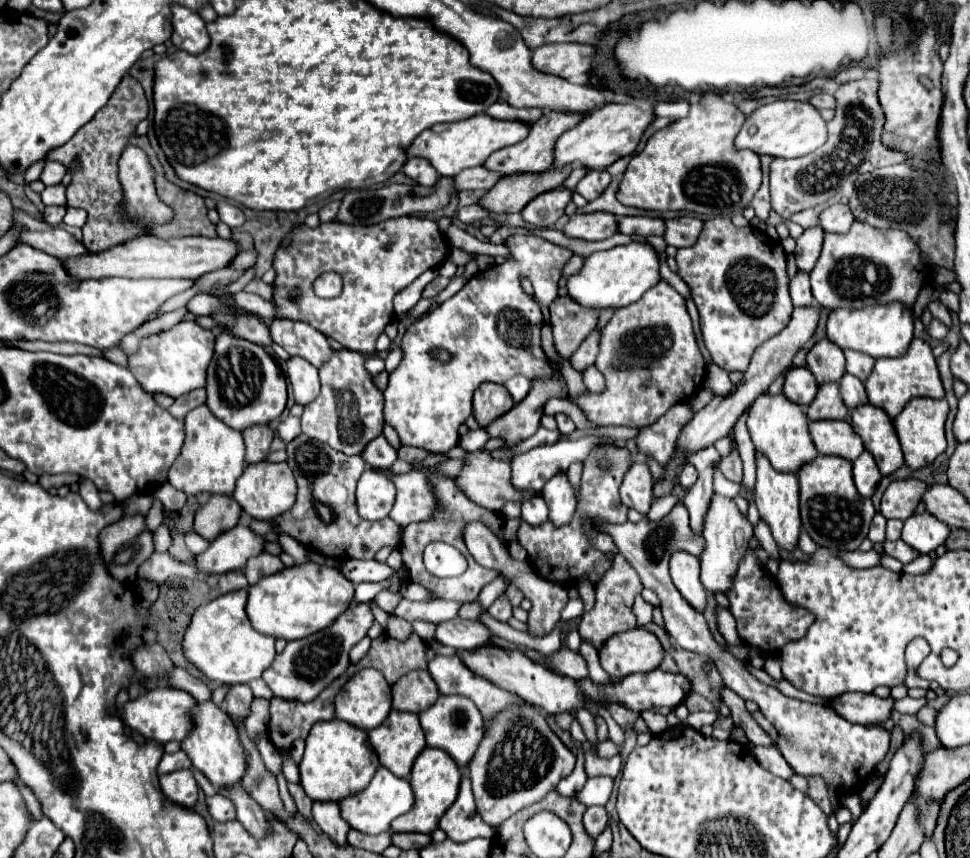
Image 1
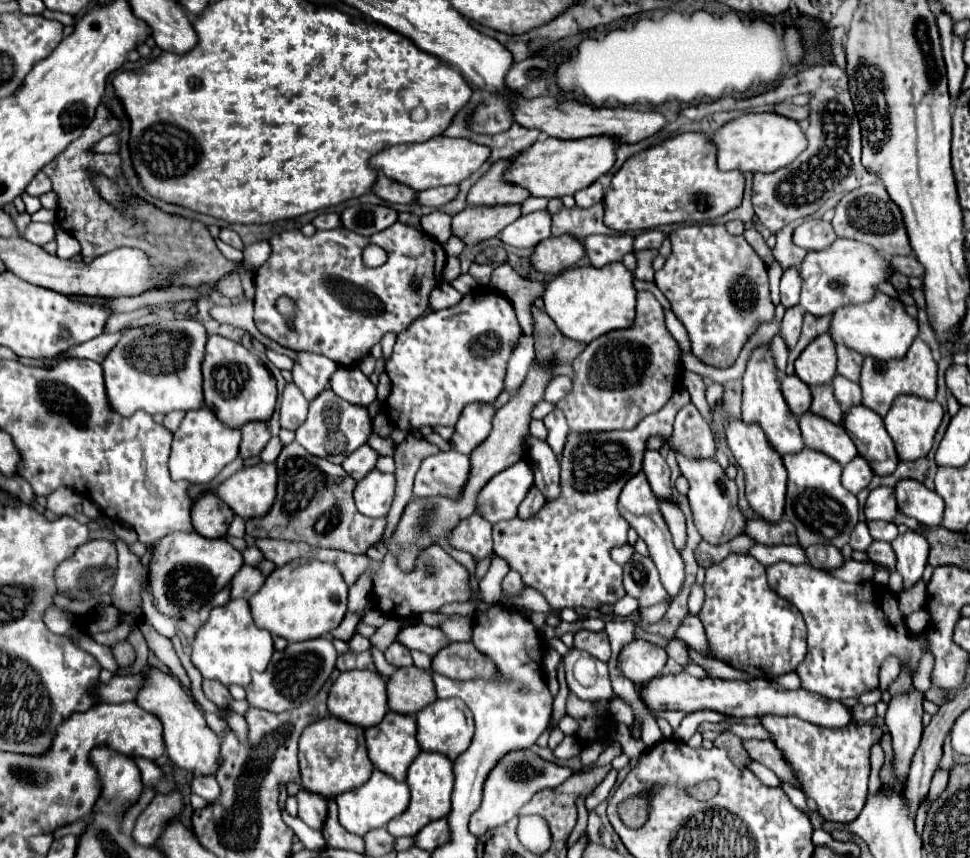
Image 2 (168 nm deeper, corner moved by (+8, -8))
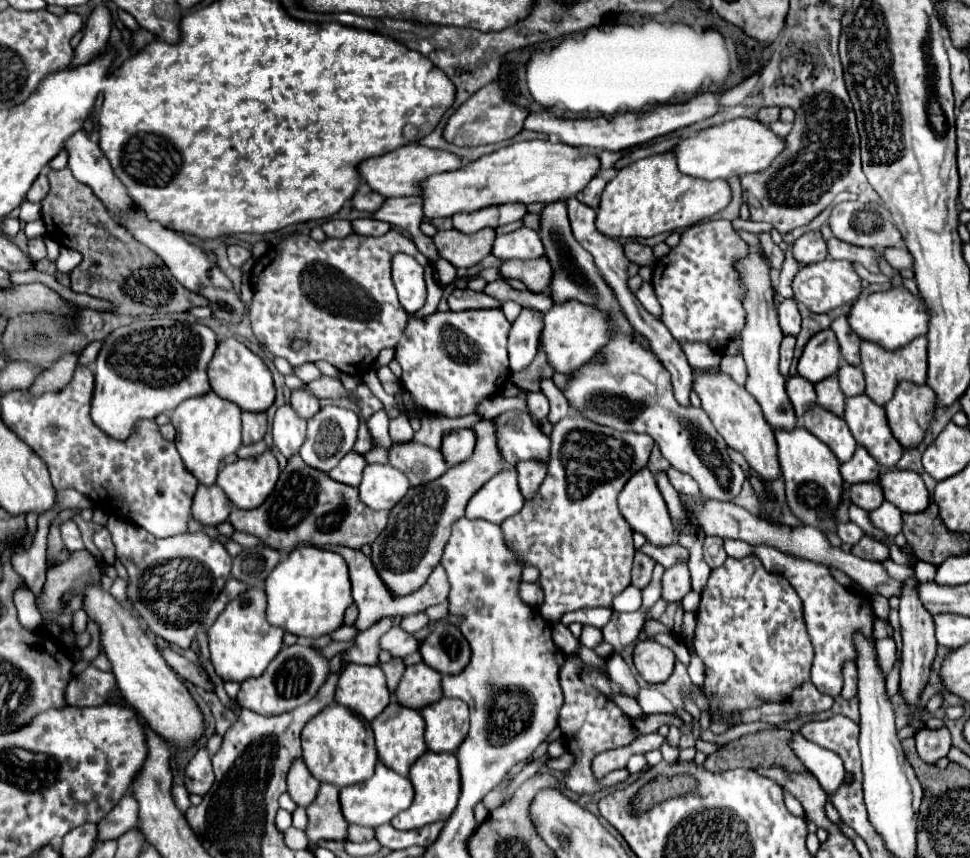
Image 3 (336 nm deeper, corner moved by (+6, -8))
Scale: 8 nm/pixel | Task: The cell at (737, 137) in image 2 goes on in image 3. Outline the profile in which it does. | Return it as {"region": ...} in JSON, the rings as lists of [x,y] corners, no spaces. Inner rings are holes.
{"region":[[[736,118],[718,126],[710,126],[698,132],[696,136],[682,140],[674,148],[678,156],[678,168],[684,174],[698,176],[704,180],[718,180],[718,178],[744,176],[750,172],[762,172],[784,150],[786,150],[784,138],[780,138],[776,132],[772,132],[764,122],[756,118]]]}

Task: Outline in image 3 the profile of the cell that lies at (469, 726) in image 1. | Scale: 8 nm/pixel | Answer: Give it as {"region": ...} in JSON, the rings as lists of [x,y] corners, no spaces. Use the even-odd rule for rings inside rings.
{"region":[[[442,698],[442,700],[426,706],[420,714],[426,722],[424,740],[426,740],[428,750],[432,750],[432,752],[456,752],[460,748],[460,744],[464,742],[464,738],[468,734],[468,722],[470,722],[466,702],[462,702],[458,698]]]}

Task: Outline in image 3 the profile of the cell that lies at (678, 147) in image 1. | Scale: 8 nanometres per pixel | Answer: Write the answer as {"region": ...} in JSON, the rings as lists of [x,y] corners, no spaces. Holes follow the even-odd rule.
{"region":[[[662,152],[642,158],[618,170],[616,178],[604,188],[598,208],[596,226],[610,238],[650,238],[660,232],[688,228],[716,212],[724,210],[732,200],[732,190],[726,180],[698,180],[682,176],[674,164],[674,152]]]}

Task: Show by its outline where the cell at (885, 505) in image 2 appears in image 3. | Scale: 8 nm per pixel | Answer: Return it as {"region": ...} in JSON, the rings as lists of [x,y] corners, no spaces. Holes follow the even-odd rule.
{"region":[[[866,482],[866,484],[852,484],[852,502],[860,508],[864,508],[866,512],[872,512],[876,508],[880,508],[880,504],[884,502],[882,496],[882,488],[878,488],[878,482]]]}

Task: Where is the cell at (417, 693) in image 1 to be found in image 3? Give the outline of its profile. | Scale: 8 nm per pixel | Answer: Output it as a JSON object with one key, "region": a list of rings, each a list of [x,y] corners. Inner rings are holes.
{"region":[[[424,662],[408,666],[394,692],[398,704],[422,710],[426,704],[438,702],[438,698],[442,698],[440,678],[442,676]]]}

